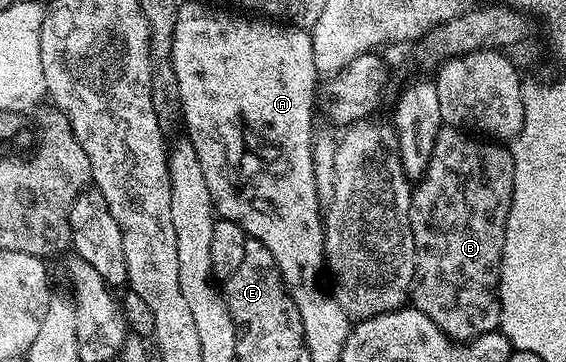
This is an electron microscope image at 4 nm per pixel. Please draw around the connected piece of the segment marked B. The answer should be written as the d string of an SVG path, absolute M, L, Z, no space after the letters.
M457 127L440 129L429 165L411 193L409 225L415 246L415 276L409 299L450 339L470 341L498 328L499 270L512 197L513 157L502 142L484 141Z

